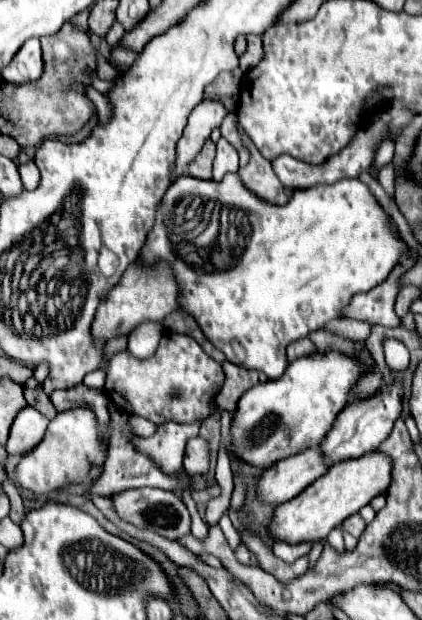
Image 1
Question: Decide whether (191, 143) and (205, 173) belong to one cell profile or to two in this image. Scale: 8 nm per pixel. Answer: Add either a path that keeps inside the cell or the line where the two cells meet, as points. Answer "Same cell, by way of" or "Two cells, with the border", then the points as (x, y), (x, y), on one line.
Two cells, with the border (187, 174), (191, 162), (194, 162), (204, 143), (210, 139)

